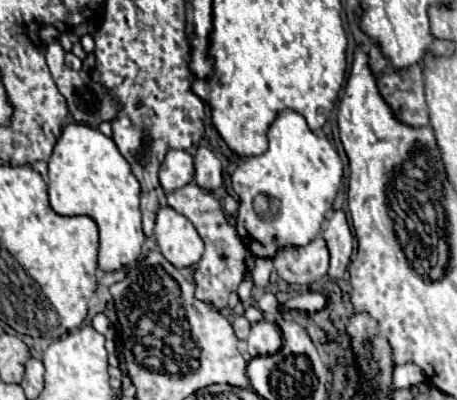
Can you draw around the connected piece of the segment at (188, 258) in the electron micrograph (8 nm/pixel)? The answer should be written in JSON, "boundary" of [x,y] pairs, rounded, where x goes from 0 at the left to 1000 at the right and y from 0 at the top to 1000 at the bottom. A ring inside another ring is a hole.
{"boundary":[[[350,518],[337,593],[354,638],[389,673],[425,668],[446,633],[446,608],[425,563],[372,518]]]}

